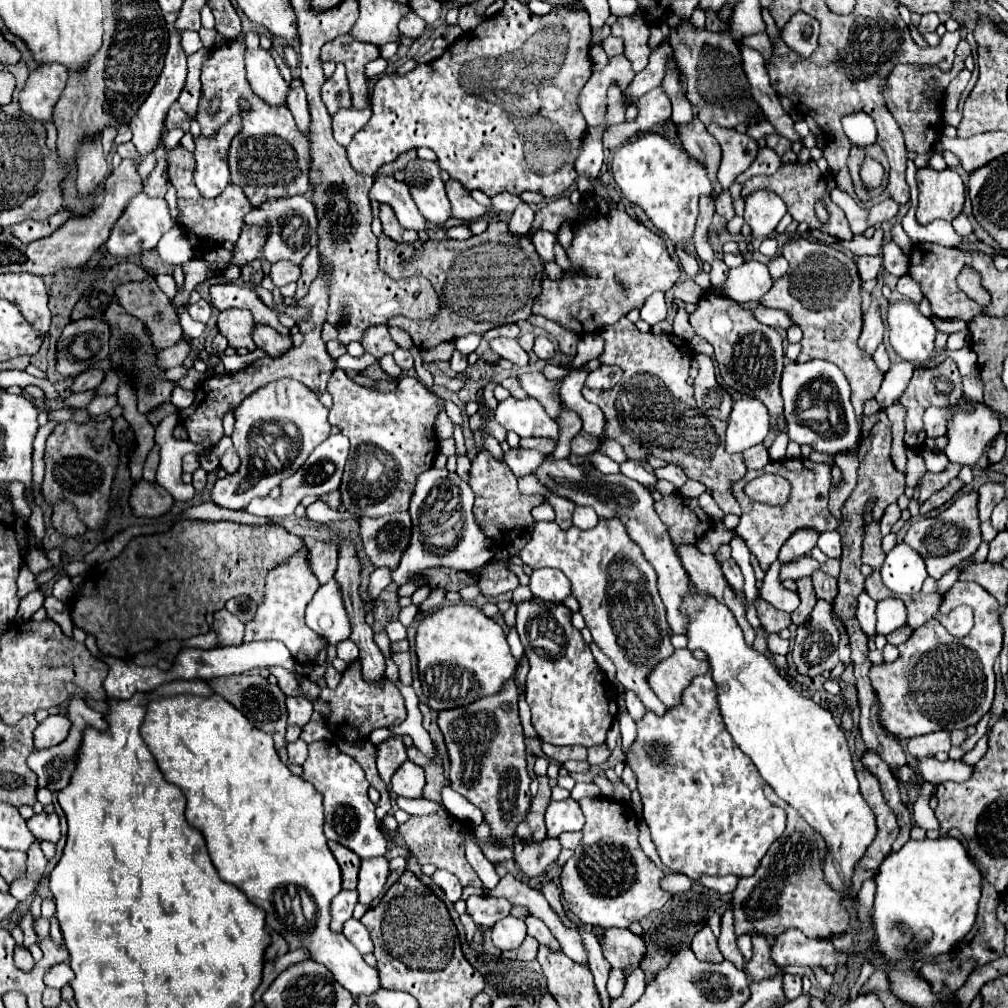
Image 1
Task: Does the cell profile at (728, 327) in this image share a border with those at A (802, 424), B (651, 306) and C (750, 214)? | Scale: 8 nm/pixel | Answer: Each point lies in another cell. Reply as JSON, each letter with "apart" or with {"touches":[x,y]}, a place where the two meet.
{"A":{"touches":[779,388]},"B":"apart","C":"apart"}

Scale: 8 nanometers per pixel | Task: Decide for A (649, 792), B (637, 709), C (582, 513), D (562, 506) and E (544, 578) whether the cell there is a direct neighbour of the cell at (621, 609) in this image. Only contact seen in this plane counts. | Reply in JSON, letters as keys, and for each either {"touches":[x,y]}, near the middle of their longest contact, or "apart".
{"A":{"touches":[657,713]},"B":{"touches":[638,697]},"C":{"touches":[586,529]},"D":{"touches":[560,527]},"E":{"touches":[561,572]}}

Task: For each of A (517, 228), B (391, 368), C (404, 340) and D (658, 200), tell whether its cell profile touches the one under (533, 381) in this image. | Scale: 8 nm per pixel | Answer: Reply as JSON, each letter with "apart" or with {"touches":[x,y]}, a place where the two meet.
{"A":"apart","B":"apart","C":"apart","D":"apart"}

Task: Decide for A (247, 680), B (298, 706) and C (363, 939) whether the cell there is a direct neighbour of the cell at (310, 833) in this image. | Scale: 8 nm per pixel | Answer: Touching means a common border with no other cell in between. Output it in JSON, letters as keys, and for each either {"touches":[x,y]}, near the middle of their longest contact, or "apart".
{"A":{"touches":[247,719]},"B":"apart","C":{"touches":[352,943]}}

